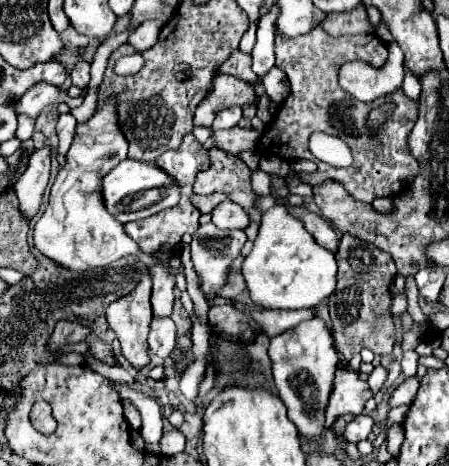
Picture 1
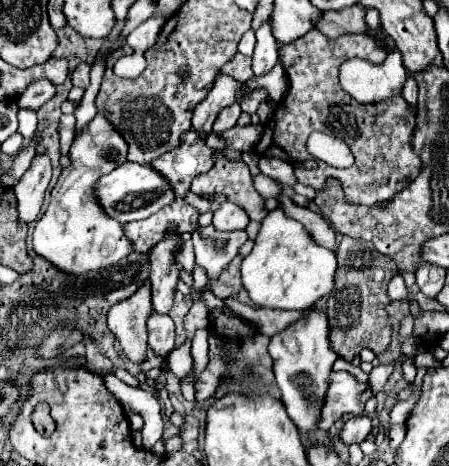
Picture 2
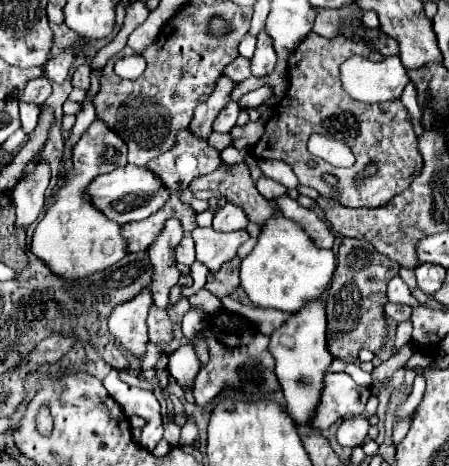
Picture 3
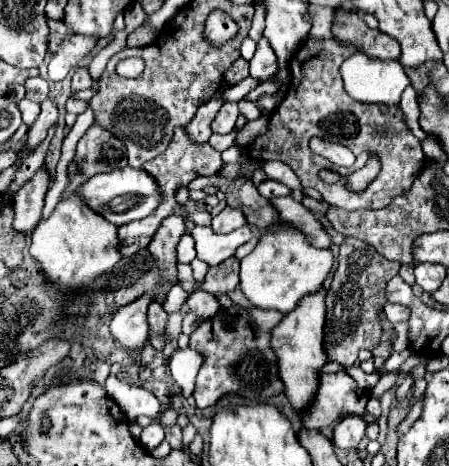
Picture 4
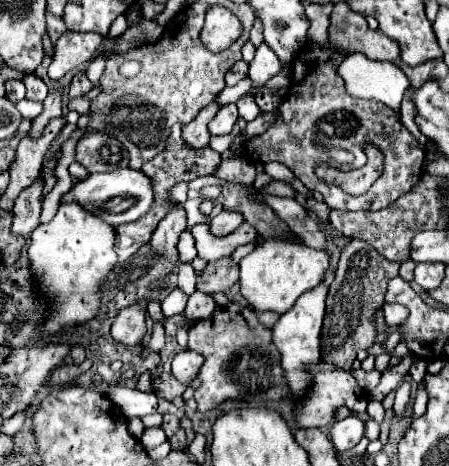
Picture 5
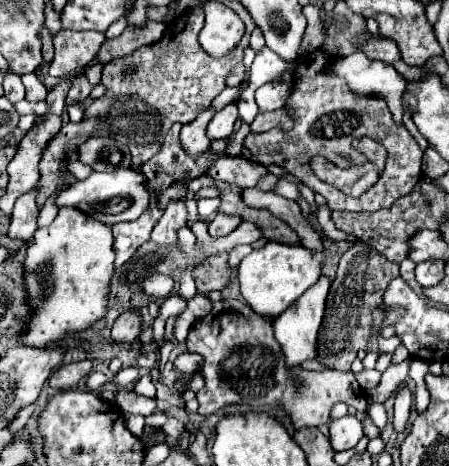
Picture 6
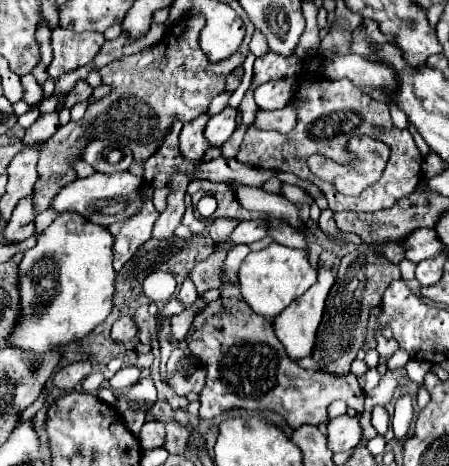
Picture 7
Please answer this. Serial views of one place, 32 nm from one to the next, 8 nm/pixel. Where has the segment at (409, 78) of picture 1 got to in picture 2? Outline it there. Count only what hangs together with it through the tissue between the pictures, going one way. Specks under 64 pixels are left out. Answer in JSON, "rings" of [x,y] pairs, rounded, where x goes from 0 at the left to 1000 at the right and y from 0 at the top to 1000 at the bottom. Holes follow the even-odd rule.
{"rings":[[[909,163],[904,180],[900,180],[895,210],[900,210],[900,215],[909,215],[909,227],[918,227],[918,232],[922,232],[922,240],[931,236],[931,232],[927,232],[927,210],[931,210],[931,180],[927,180],[927,172],[922,172],[918,163]]]}

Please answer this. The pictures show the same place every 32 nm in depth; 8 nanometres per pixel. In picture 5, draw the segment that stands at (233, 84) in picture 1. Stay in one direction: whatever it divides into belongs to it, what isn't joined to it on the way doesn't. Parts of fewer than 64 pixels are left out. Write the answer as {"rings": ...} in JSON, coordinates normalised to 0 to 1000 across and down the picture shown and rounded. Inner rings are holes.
{"rings":[[[472,219],[463,232],[450,232],[445,236],[445,245],[437,249],[437,258],[428,258],[414,270],[405,270],[405,296],[410,296],[410,305],[428,322],[445,322],[445,318],[459,318],[463,313],[463,305],[468,305],[463,262],[481,249],[481,240],[486,240],[486,223]]]}

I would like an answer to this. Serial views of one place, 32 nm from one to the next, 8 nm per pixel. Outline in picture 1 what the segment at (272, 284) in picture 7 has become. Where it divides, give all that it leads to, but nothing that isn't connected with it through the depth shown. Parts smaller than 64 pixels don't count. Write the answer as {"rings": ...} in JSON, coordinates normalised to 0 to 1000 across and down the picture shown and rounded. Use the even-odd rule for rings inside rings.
{"rings":[[[615,438],[584,464],[566,532],[543,554],[539,592],[561,648],[584,661],[695,661],[744,622],[748,554],[726,532],[713,532],[655,464],[641,464],[633,438]]]}

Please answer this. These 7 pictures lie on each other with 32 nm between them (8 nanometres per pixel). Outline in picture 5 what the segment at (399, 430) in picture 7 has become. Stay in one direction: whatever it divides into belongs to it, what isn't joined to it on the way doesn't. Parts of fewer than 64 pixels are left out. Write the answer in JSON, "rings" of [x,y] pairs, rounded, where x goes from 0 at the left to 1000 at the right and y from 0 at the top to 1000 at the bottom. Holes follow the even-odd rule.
{"rings":[[[900,820],[886,837],[882,837],[882,858],[878,858],[878,884],[886,893],[886,901],[900,897],[904,876],[913,871],[913,824]]]}

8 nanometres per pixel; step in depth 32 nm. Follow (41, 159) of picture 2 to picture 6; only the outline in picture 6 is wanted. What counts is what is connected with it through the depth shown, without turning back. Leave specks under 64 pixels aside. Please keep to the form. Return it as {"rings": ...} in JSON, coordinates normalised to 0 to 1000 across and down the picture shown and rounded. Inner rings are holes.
{"rings":[[[80,403],[53,421],[40,425],[22,485],[18,506],[31,515],[62,515],[80,494],[80,468],[85,468],[85,442],[80,442]]]}

